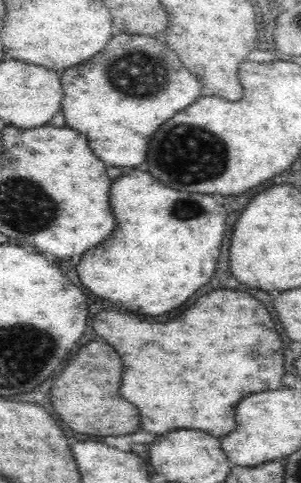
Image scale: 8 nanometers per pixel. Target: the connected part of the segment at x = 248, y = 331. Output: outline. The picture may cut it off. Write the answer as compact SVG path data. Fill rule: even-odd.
M211 291L165 323L101 311L93 319L93 329L119 351L125 367L121 395L137 405L141 427L149 433L203 429L225 437L237 427L235 405L241 397L283 387L283 341L273 315L245 291Z

